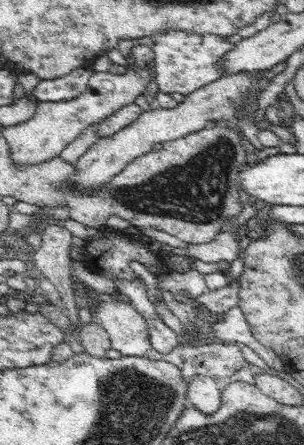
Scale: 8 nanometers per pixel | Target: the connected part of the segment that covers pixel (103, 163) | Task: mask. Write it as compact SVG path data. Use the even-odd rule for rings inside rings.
M250 72L227 75L226 77L220 76L198 91L188 94L185 102L179 103L177 108L153 108L151 112L143 111L139 120L133 121L130 126L123 128L114 136L99 139L85 152L84 156L77 160L78 175L74 178L74 182L82 190L99 188L99 186L107 184L135 159L151 154L155 150L155 144L181 139L188 134L204 129L212 122L225 123L227 120L234 120L235 108L239 104L243 104L249 90L264 89L267 84L261 80L259 74Z

